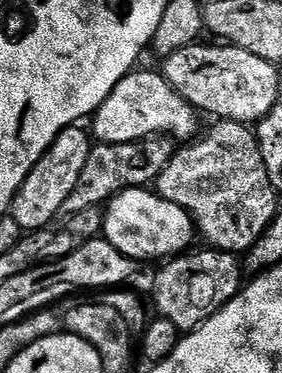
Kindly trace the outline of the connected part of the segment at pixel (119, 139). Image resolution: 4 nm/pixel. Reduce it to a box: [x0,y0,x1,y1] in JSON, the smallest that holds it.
[92,70,200,144]

